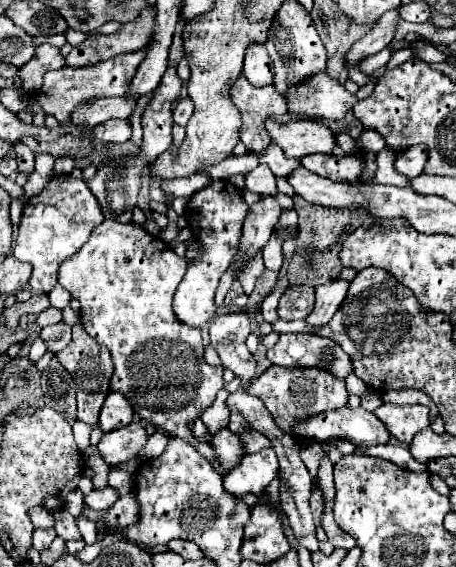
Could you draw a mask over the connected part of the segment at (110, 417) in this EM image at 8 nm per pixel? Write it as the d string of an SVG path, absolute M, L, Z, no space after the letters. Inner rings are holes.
M110 393L102 405L102 411L100 411L100 429L104 433L108 431L114 431L114 429L120 429L120 427L126 427L130 425L134 419L134 409L132 405L126 401L126 397L122 397L122 393Z

